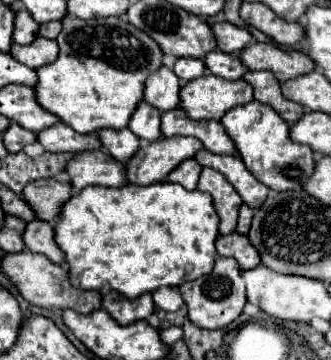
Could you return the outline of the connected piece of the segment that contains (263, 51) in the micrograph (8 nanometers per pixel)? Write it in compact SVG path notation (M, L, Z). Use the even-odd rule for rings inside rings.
M253 42L249 48L245 48L245 52L241 52L241 60L245 60L245 66L251 70L271 70L281 82L315 70L313 60L309 60L305 52L287 50L277 44Z

